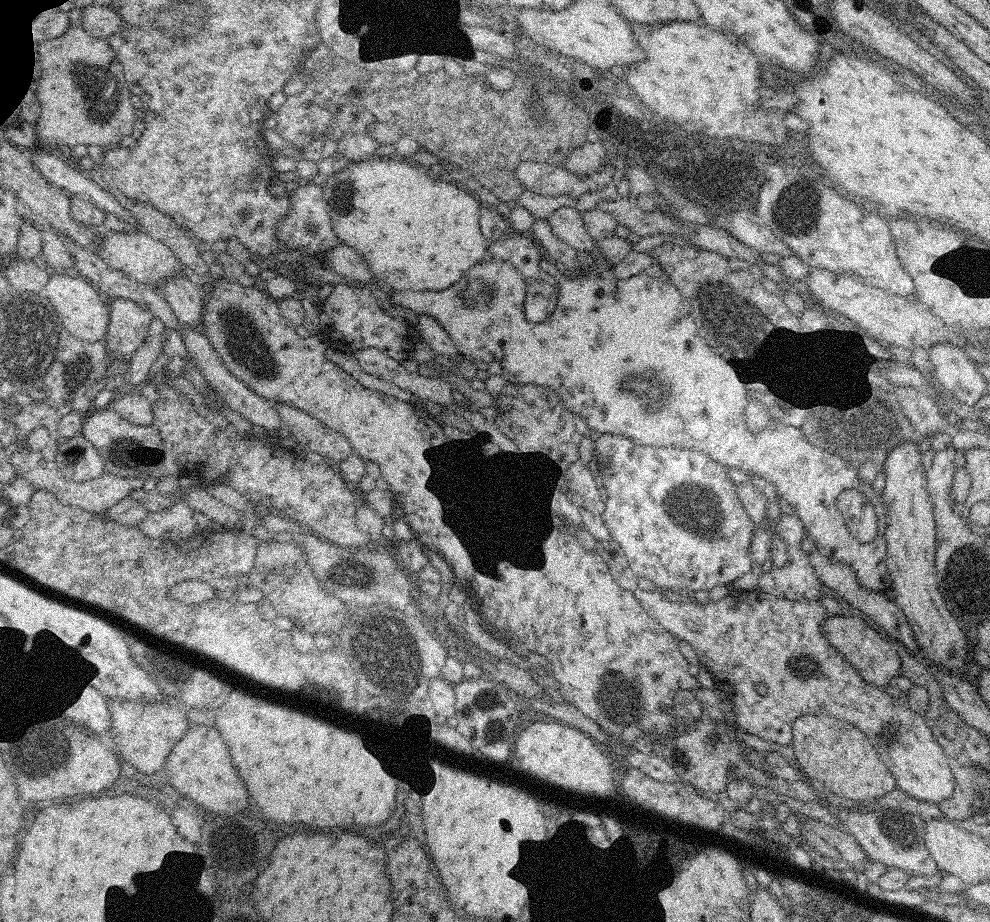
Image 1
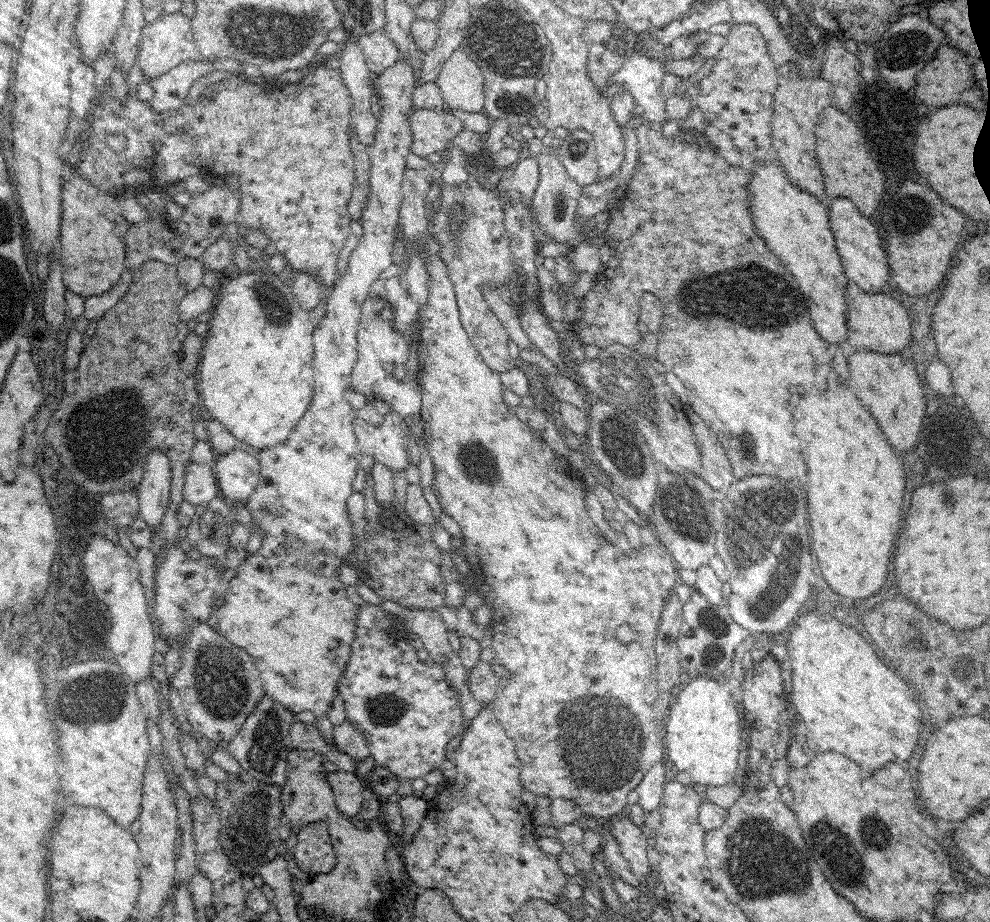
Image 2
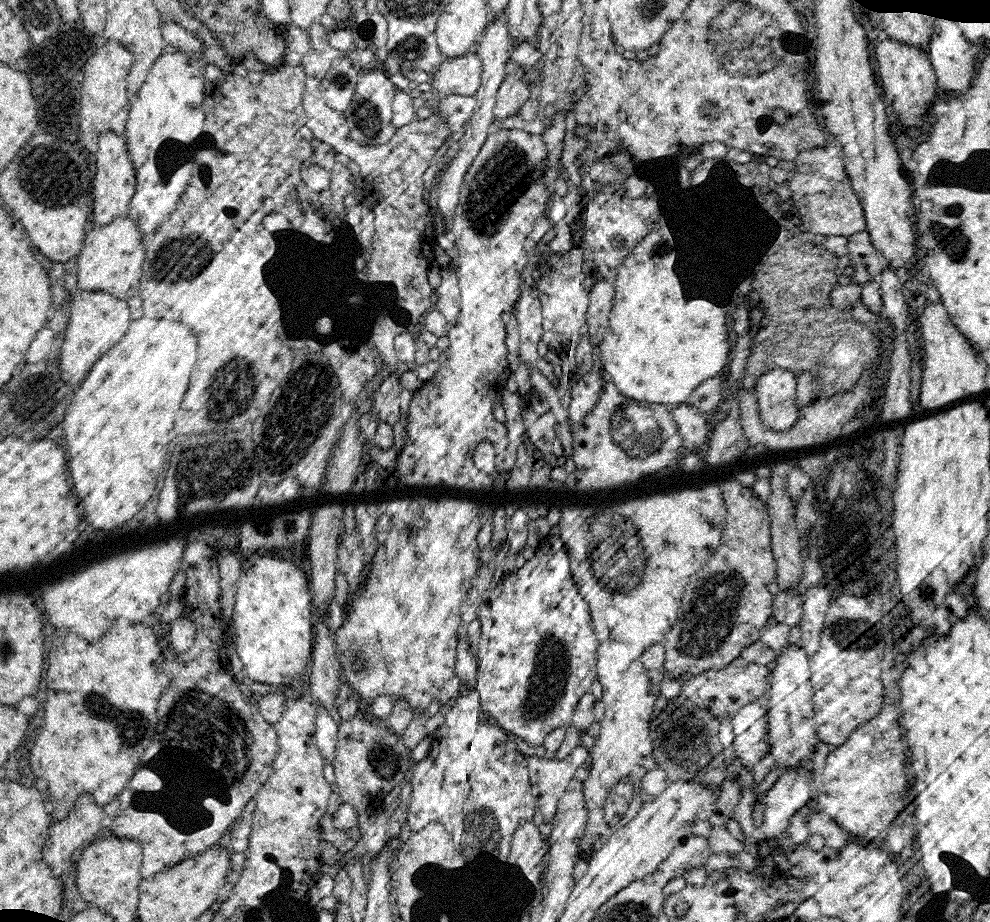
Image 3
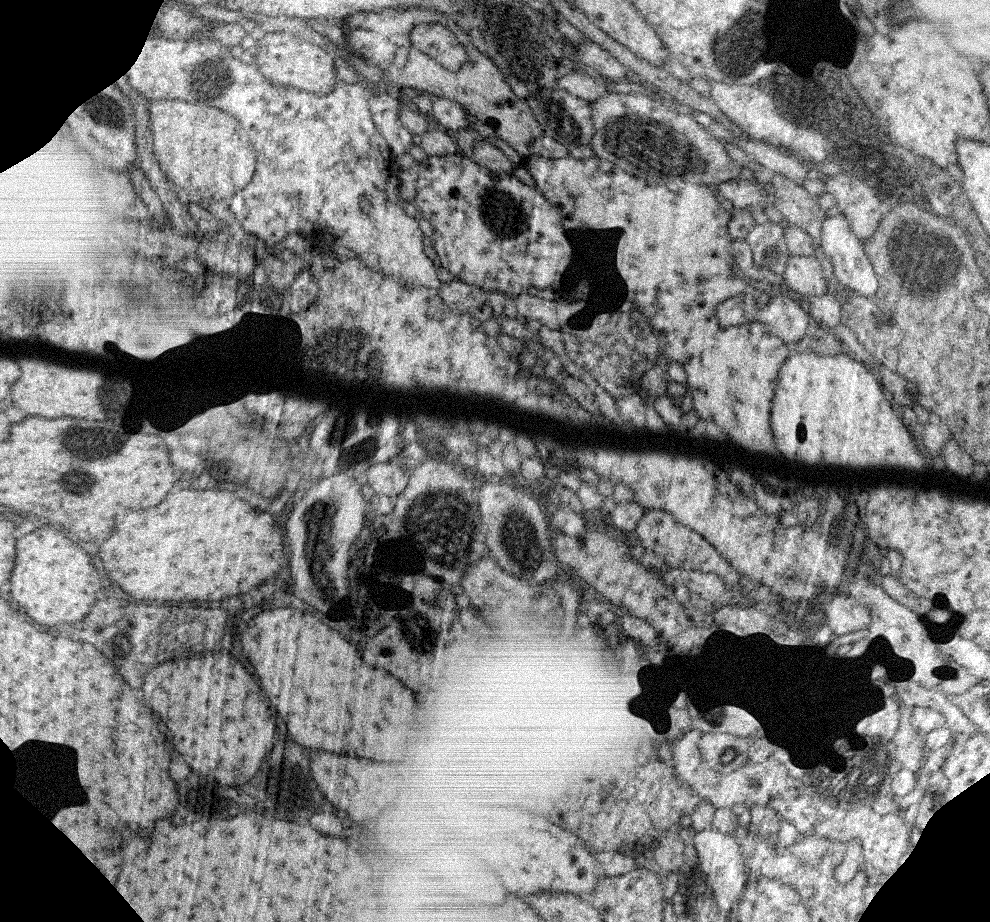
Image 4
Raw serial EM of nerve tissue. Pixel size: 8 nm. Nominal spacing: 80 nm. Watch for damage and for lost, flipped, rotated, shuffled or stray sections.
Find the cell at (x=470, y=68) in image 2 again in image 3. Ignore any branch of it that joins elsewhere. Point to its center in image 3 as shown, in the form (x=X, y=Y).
(x=461, y=27)

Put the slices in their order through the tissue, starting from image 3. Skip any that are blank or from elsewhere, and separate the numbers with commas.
3, 1, 4, 2

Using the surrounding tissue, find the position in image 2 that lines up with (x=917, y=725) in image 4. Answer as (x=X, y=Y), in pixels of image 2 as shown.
(x=431, y=40)

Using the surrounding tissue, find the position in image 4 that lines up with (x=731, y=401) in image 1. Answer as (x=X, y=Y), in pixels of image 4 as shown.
(x=581, y=166)

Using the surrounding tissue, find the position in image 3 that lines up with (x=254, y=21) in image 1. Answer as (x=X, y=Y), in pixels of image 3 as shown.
(x=778, y=102)

